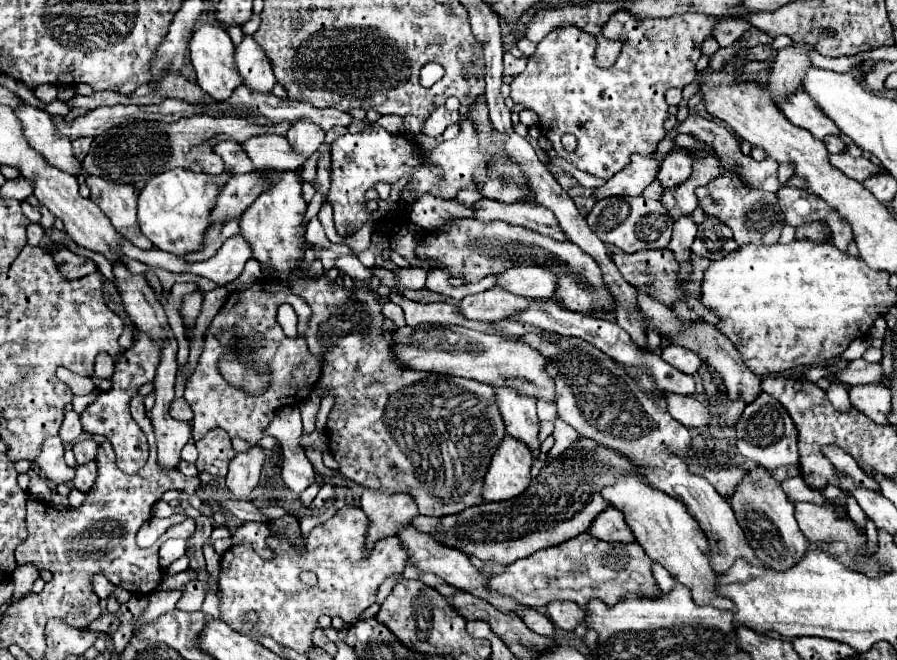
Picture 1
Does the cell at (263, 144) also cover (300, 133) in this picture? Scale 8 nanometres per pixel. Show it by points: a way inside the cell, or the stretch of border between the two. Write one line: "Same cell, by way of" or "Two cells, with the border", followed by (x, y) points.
Two cells, with the border (286, 136), (286, 139), (288, 139), (289, 144), (294, 148), (294, 151), (296, 153), (299, 153), (300, 157), (305, 157), (307, 160)

